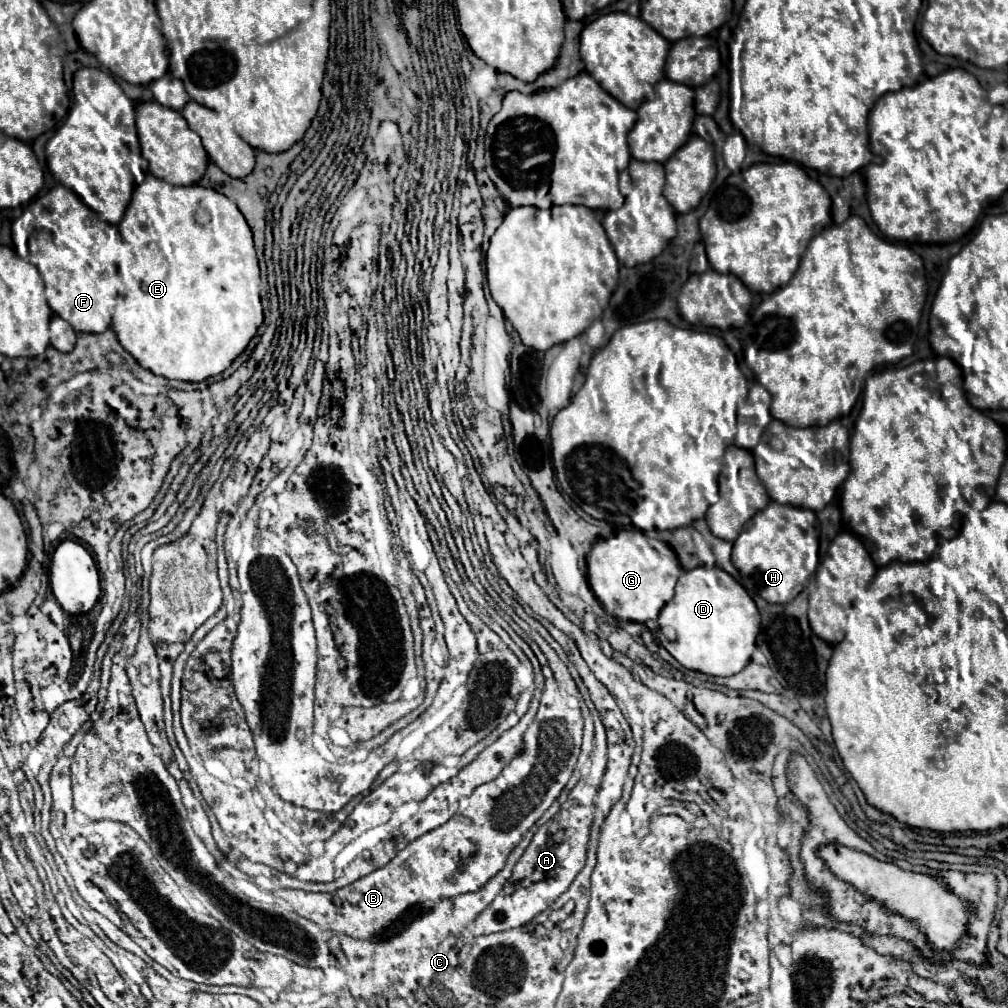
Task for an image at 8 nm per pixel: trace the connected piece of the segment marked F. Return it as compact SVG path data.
M57 185L47 195L33 199L27 209L33 213L35 221L33 233L29 235L29 241L25 241L25 259L41 273L49 307L59 317L69 321L79 333L107 331L119 291L119 229L107 221L101 221L71 189L63 185Z

